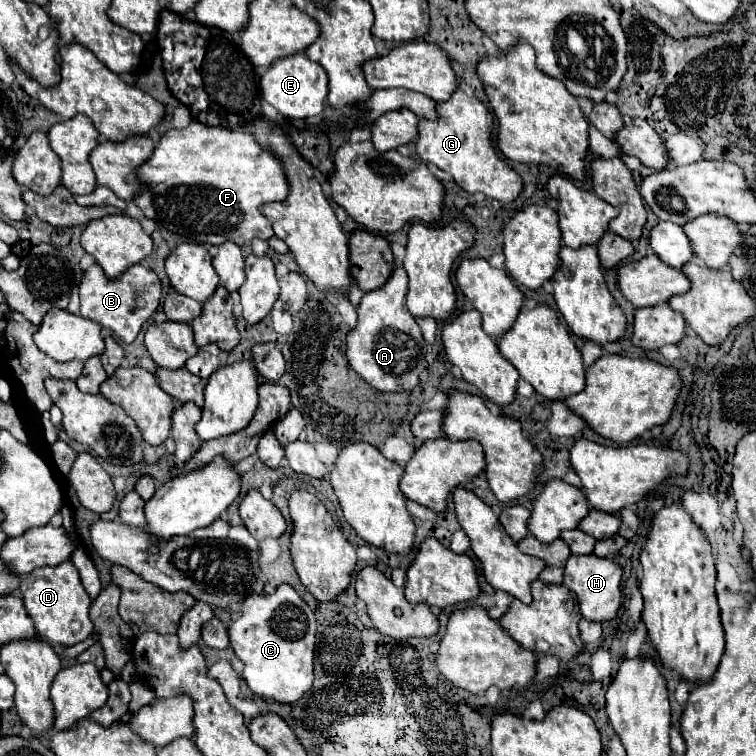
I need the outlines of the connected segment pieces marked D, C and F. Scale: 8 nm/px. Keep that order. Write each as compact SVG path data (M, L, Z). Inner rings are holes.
M64 561L56 567L40 567L28 575L22 577L20 587L24 605L28 609L28 615L34 619L36 631L42 641L50 645L76 645L92 635L92 621L88 617L88 609L92 599L88 597L86 589L82 587L78 569L72 561Z
M280 585L274 595L252 595L242 603L242 617L228 625L230 647L244 663L244 681L248 689L260 697L274 697L278 703L298 701L314 681L314 649L316 649L316 617L302 597L290 587Z
M192 121L186 129L166 131L152 157L140 165L138 177L146 183L146 191L136 197L136 205L144 215L156 221L162 229L184 235L198 245L222 245L226 241L244 245L256 237L270 239L274 235L272 225L262 215L260 207L270 201L284 201L290 193L282 161L276 159L272 151L264 149L252 133L246 129L206 127L198 121Z

